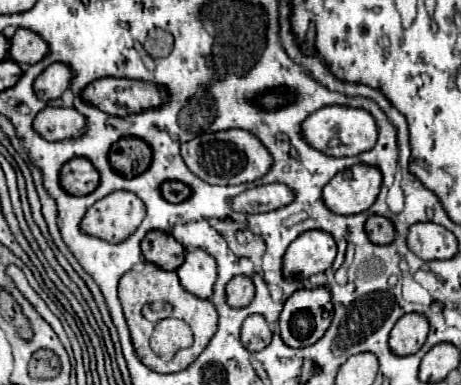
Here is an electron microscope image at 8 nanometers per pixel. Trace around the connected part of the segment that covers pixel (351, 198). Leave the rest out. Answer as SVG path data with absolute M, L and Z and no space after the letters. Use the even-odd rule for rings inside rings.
M353 165L339 171L323 189L325 205L339 215L355 215L367 211L379 191L383 175L375 165Z

